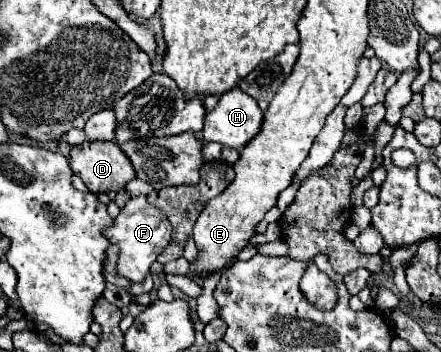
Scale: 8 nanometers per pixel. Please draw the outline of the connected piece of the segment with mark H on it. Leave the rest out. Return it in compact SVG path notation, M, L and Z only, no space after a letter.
M238 87L220 95L214 111L206 113L202 139L216 141L224 147L242 149L252 137L256 137L262 125L262 109Z

